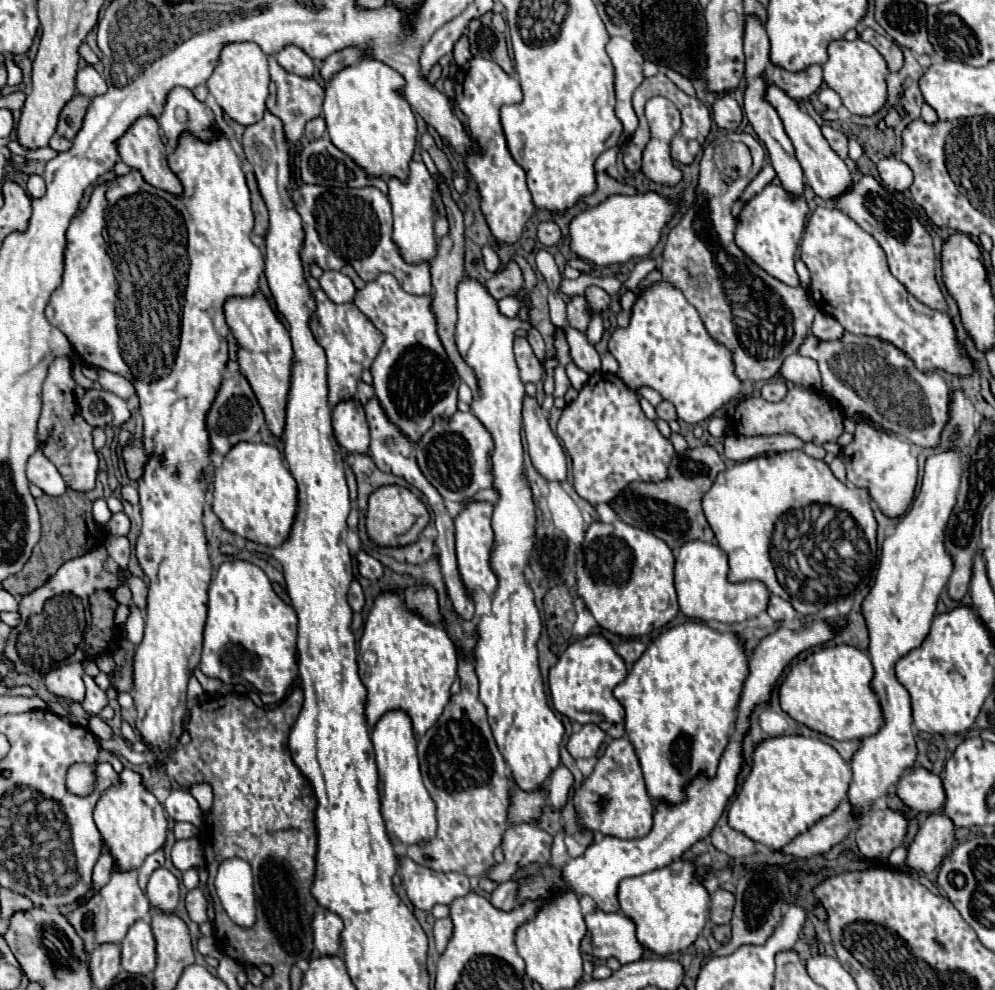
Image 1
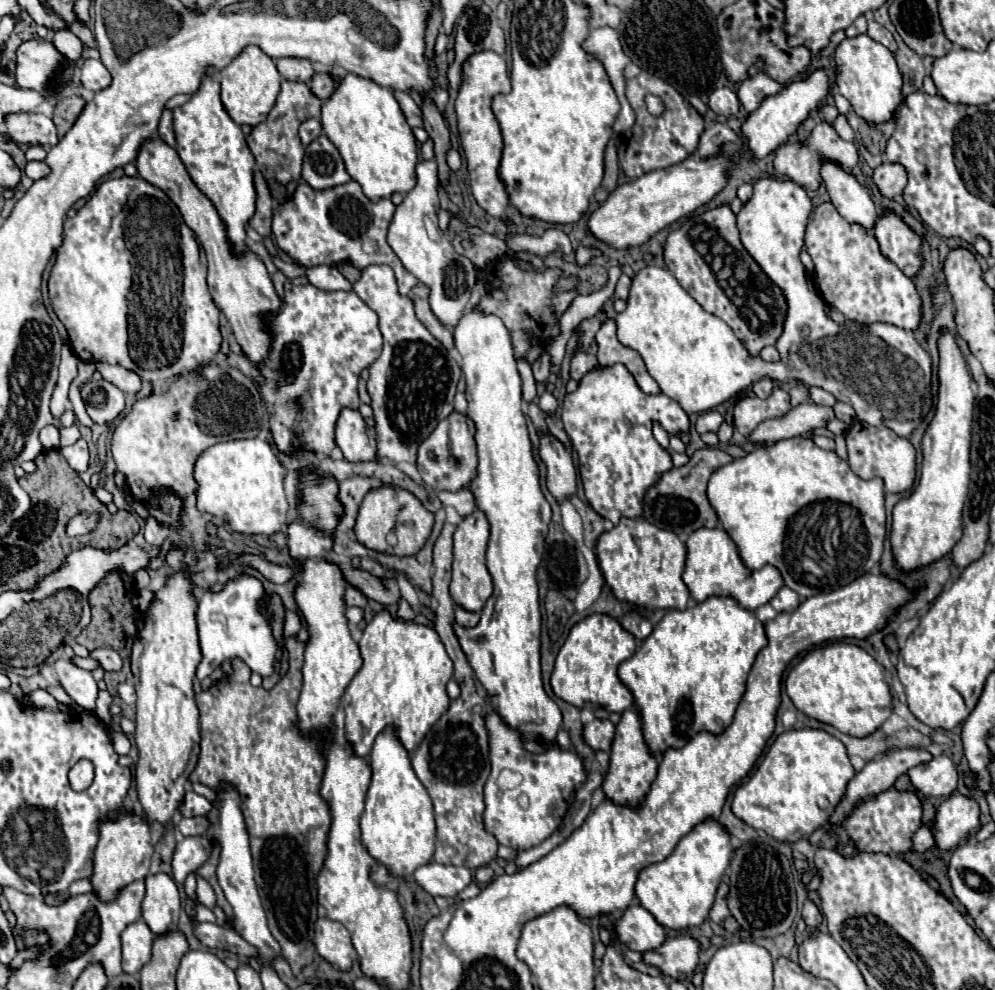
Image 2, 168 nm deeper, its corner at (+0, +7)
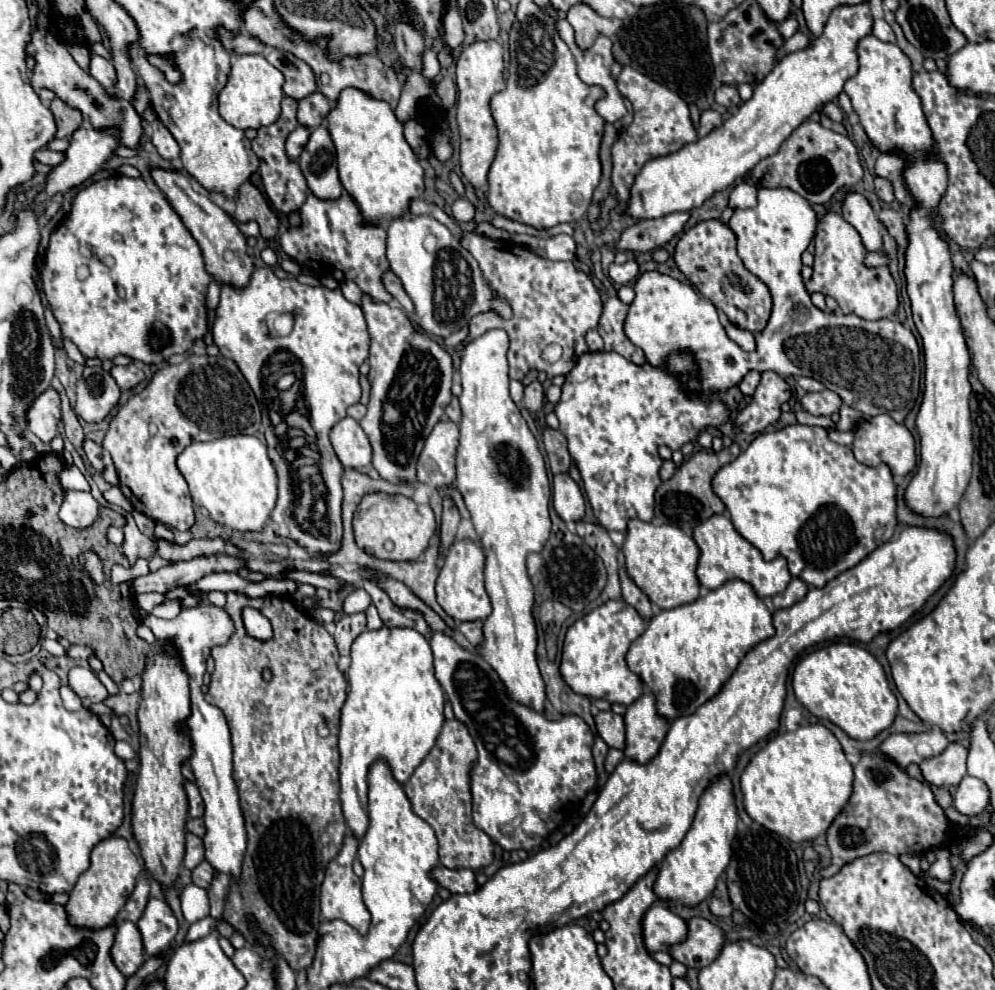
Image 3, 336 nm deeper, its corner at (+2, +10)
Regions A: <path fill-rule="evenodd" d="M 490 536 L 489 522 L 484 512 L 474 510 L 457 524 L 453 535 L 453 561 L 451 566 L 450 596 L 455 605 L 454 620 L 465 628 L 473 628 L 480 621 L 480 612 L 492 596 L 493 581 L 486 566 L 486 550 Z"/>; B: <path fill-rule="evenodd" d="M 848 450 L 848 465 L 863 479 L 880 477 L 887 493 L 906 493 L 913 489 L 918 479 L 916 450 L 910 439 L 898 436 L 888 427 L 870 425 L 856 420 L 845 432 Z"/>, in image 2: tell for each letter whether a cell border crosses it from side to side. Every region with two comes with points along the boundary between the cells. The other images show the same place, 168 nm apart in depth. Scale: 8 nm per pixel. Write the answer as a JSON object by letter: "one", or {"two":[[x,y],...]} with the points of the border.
{"A":{"two":[[455,606],[459,605],[468,611],[479,613]]},"B":"one"}

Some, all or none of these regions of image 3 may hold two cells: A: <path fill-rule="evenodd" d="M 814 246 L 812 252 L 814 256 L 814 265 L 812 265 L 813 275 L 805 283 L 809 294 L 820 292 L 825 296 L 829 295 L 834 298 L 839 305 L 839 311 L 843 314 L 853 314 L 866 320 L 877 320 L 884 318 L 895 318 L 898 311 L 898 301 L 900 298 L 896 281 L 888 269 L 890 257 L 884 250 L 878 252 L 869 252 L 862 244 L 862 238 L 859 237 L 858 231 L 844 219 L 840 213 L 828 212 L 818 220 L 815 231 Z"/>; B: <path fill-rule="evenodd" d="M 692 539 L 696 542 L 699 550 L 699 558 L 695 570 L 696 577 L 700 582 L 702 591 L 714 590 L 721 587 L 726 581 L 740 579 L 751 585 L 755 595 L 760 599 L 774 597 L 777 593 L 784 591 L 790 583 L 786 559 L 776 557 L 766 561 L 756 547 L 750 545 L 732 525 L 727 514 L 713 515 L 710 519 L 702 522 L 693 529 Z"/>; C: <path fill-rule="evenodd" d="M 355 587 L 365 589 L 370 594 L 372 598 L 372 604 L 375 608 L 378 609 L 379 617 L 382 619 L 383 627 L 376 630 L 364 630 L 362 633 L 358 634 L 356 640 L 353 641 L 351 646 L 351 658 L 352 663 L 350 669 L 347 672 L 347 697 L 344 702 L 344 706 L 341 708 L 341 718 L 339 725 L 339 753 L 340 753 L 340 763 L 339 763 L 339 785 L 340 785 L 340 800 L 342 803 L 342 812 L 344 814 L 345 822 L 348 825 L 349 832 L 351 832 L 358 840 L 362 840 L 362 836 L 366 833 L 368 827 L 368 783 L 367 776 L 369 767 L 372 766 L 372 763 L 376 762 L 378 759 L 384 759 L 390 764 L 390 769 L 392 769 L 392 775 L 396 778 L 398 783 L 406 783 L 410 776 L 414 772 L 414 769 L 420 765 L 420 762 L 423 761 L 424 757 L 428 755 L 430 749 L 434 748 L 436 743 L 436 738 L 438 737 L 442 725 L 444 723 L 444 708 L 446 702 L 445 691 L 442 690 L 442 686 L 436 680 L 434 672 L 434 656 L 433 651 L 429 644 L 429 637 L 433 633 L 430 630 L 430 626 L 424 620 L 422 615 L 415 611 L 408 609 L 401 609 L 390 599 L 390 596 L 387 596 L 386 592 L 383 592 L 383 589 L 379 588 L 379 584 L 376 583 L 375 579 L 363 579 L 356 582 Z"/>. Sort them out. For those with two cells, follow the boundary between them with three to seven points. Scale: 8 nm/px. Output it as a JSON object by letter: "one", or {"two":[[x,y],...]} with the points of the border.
{"A":{"two":[[869,252],[864,258],[864,261],[869,266],[887,266]]},"B":"one","C":{"two":[[383,626],[414,628],[428,638]]}}

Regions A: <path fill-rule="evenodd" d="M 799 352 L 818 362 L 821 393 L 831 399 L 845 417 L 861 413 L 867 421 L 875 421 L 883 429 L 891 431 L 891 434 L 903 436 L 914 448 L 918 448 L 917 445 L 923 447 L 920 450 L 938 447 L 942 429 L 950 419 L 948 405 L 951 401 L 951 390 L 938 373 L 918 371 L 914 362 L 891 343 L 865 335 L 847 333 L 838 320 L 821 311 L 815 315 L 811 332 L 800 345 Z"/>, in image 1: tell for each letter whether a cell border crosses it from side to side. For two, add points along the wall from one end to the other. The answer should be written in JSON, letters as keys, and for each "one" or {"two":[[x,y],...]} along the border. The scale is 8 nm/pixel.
{"A":{"two":[[810,333],[821,340],[833,340],[845,333]]}}

